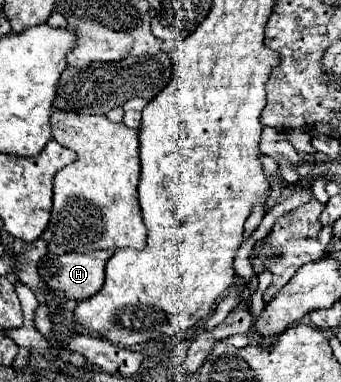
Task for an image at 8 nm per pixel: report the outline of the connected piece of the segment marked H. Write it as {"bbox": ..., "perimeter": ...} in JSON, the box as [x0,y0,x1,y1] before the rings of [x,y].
{"bbox":[39,250,113,300],"perimeter":[[[99,250],[99,252],[85,252],[85,254],[69,252],[63,256],[45,254],[39,262],[39,276],[43,278],[49,290],[63,292],[65,298],[87,300],[101,290],[103,280],[105,280],[105,264],[109,256],[113,256],[113,250]]]}

